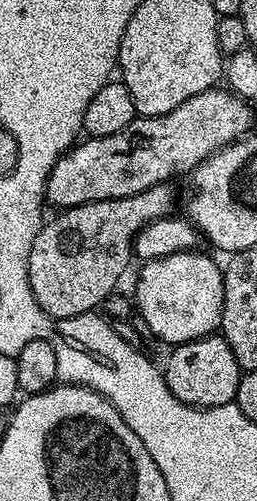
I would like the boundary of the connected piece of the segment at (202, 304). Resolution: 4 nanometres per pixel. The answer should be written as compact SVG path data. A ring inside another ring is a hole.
M193 250L147 261L141 268L134 308L146 320L153 337L175 346L213 335L219 329L224 301L224 274L219 263Z

